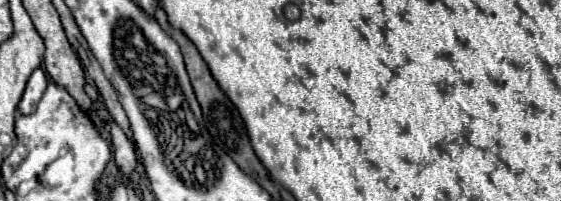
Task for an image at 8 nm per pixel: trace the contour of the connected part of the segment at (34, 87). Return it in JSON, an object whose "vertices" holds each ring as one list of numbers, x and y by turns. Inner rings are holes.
{"vertices":[[37,67,31,73,31,77,27,81,27,87,25,87,25,93,23,93,21,101,19,101,19,107,17,107,19,113,33,113,37,103,41,101,43,93,45,93,45,89,47,89,47,75,45,75,45,71,41,67]]}

